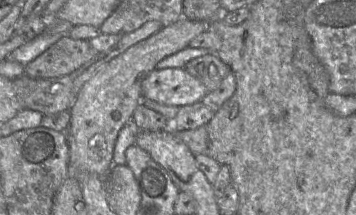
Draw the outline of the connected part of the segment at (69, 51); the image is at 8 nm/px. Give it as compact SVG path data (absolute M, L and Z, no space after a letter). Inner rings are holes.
M65 36L25 66L25 73L34 79L60 78L72 74L98 56L89 41Z

